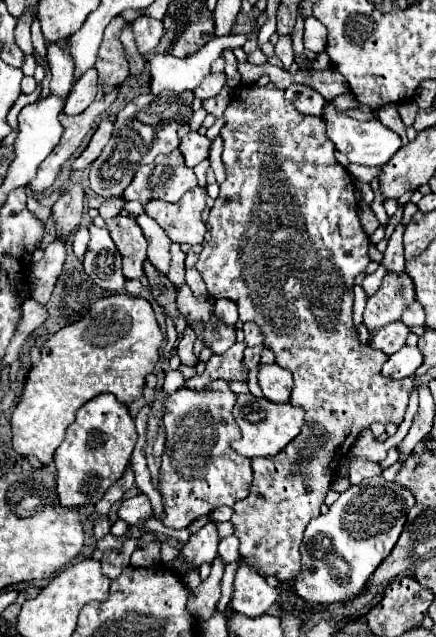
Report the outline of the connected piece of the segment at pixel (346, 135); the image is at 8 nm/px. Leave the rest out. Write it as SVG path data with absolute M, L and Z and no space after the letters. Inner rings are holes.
M328 104L324 106L322 110L322 118L326 122L326 134L328 138L334 142L334 146L344 152L348 156L348 160L352 164L362 164L362 166L384 166L388 164L388 160L402 148L402 140L400 136L386 128L378 116L374 116L372 120L366 120L366 122L358 122L358 120L352 120L352 118L346 118L342 114L338 114L338 110Z

